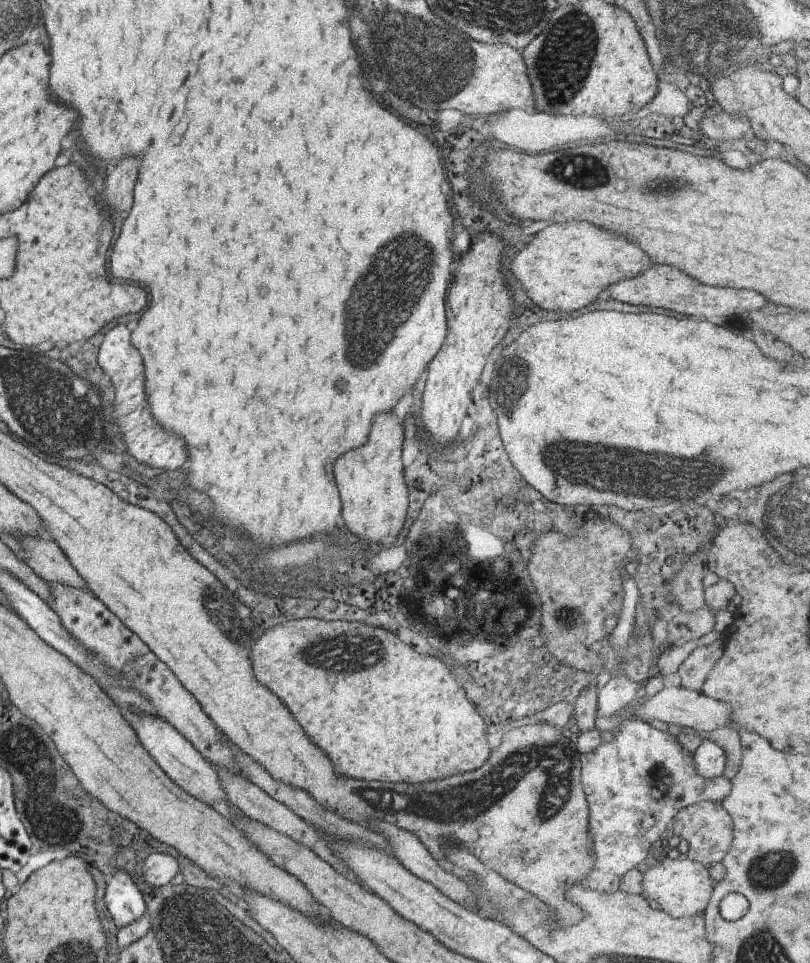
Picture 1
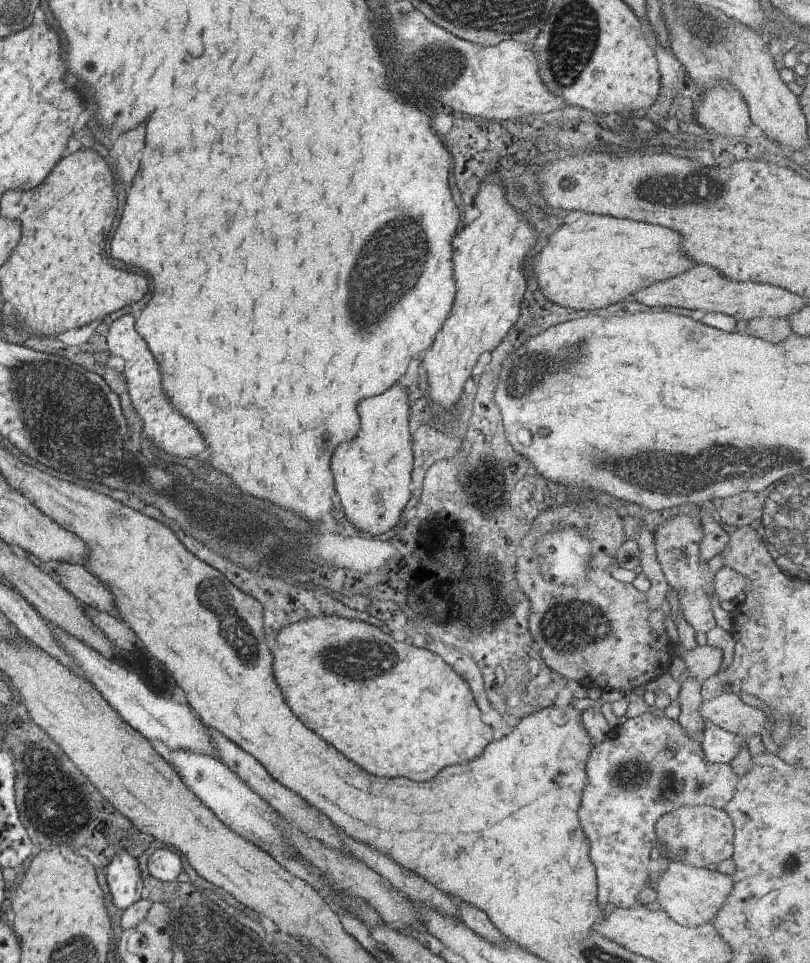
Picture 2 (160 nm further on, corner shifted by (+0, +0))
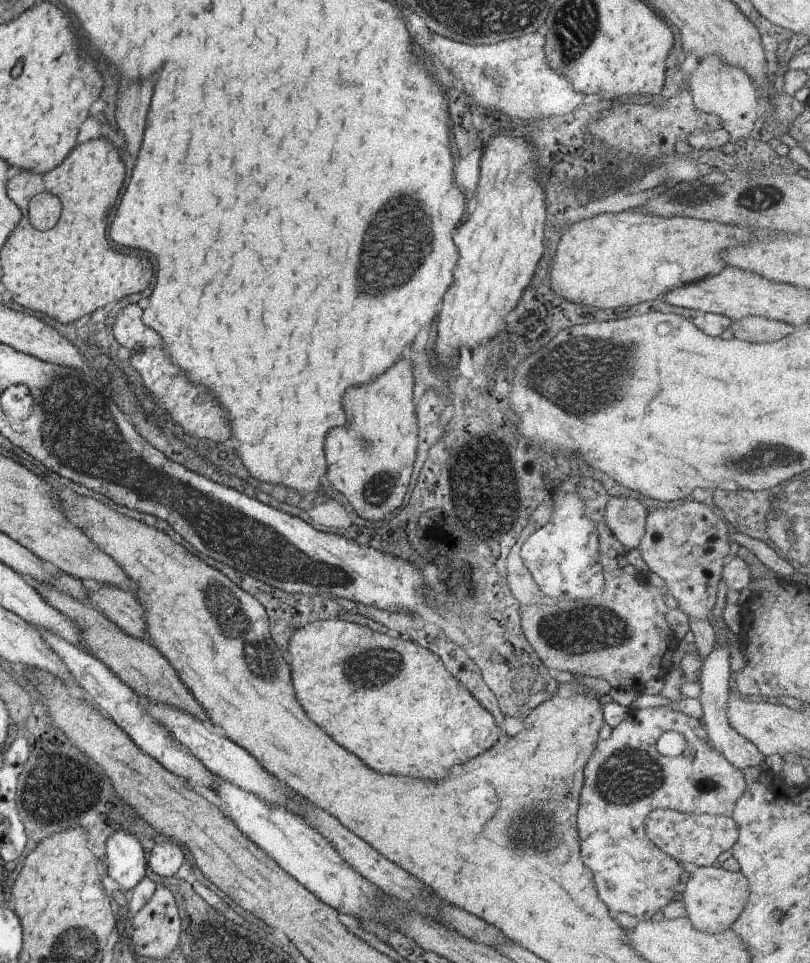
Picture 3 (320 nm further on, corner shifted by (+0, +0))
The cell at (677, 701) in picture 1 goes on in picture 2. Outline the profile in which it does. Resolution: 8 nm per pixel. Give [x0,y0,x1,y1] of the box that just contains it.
[701,691,770,738]

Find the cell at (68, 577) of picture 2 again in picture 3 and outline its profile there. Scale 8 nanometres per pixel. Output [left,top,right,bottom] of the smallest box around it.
[88,585,150,642]

